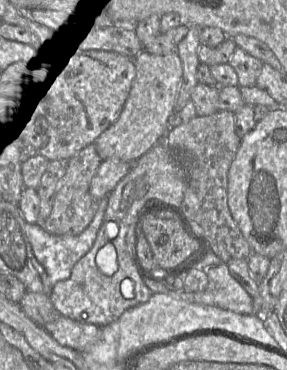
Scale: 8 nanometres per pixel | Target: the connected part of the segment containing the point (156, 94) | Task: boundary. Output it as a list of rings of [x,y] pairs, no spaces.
[[[143,50],[134,62],[136,76],[119,118],[93,143],[102,161],[118,159],[133,164],[163,140],[170,128],[182,77],[180,58],[177,53],[158,56]]]

